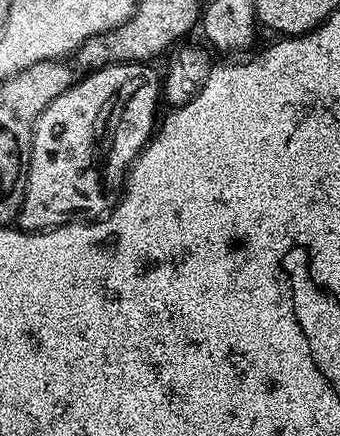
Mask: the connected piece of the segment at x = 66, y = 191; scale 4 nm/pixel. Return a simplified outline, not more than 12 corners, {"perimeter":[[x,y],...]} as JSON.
{"perimeter":[[144,62],[77,79],[32,128],[18,224],[112,211],[152,139]]}

